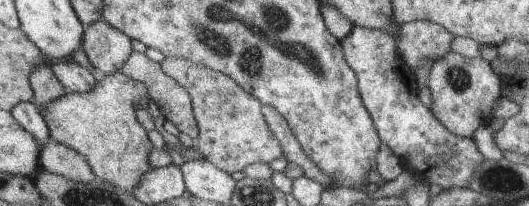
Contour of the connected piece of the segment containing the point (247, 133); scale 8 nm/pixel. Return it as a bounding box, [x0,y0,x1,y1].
[160,57,286,173]

